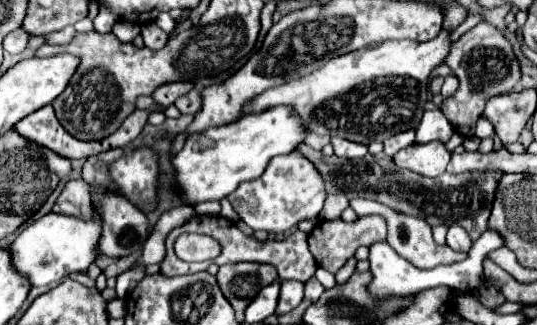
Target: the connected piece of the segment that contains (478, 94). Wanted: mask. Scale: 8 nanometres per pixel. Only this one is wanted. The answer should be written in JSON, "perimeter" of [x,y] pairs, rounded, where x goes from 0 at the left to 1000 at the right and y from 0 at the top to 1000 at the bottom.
{"perimeter":[[[888,77],[866,108],[858,108],[855,126],[844,132],[844,151],[836,157],[832,175],[832,200],[855,237],[855,274],[844,298],[825,311],[821,342],[855,409],[877,422],[885,397],[885,372],[903,335],[903,311],[922,292],[952,280],[966,249],[970,237],[966,194],[955,169],[952,132],[937,114],[933,95],[926,95],[918,77]]]}

